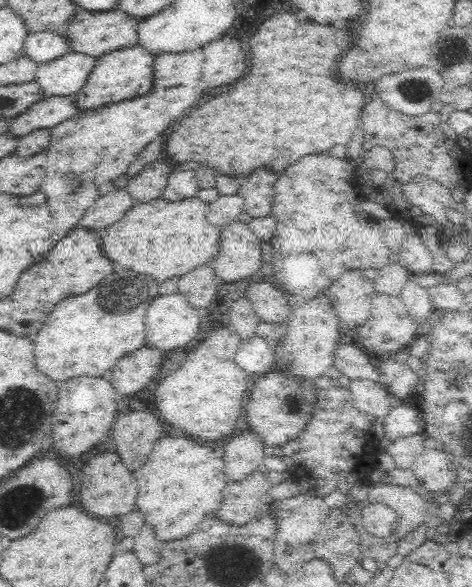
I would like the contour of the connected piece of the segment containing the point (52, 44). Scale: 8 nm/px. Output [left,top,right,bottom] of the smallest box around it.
[22,31,72,64]

